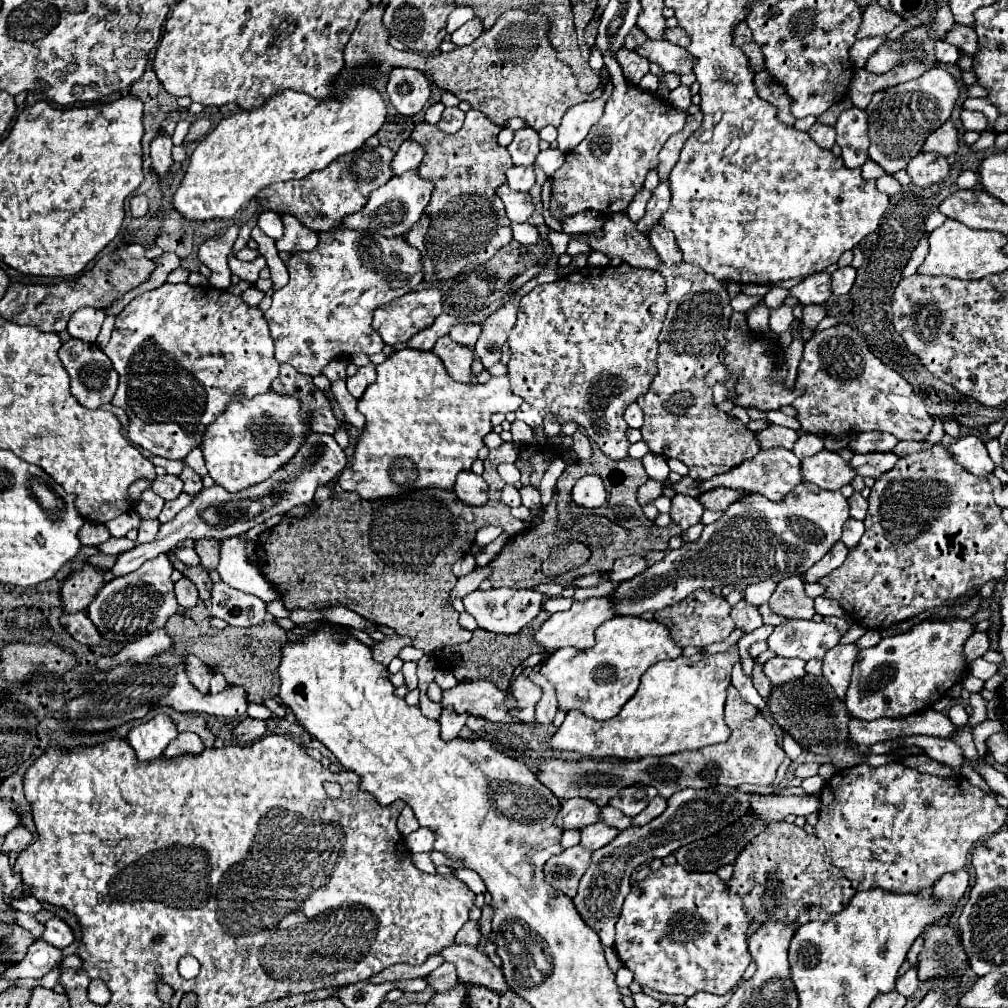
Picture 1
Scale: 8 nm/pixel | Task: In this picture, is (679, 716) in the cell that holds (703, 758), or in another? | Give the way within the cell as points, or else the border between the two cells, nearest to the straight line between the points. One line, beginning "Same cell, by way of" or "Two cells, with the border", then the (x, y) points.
Two cells, with the border (641, 759), (647, 756), (668, 756), (684, 751), (703, 749), (710, 745), (728, 741), (732, 730), (728, 727), (725, 720), (727, 690)

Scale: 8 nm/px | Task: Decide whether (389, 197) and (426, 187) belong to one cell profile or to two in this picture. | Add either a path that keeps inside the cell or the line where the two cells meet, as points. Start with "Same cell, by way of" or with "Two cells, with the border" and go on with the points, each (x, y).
Same cell, by way of (407, 193)

